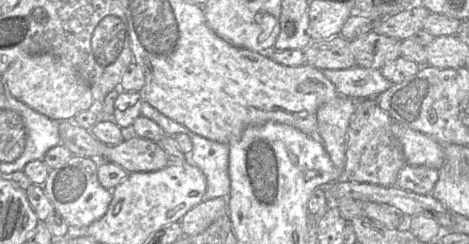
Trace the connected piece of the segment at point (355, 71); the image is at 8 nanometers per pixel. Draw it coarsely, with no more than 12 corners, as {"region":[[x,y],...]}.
{"region":[[379,69],[321,71],[340,96],[375,98],[392,86]]}

